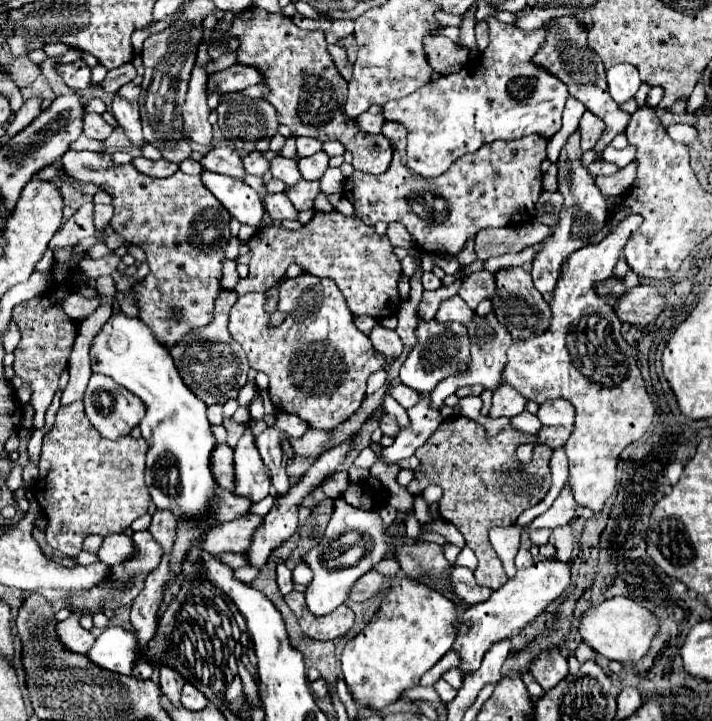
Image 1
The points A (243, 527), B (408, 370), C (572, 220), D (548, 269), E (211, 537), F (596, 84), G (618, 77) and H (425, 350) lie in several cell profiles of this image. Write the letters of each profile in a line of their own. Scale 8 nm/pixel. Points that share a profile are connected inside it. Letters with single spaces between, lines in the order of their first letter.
A E
B H
C D
F
G

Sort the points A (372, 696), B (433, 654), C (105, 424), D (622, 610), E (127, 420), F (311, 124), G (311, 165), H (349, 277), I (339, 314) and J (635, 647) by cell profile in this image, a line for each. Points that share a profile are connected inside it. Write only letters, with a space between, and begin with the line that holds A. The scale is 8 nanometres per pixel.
A B
C E
D J
F
G
H
I

